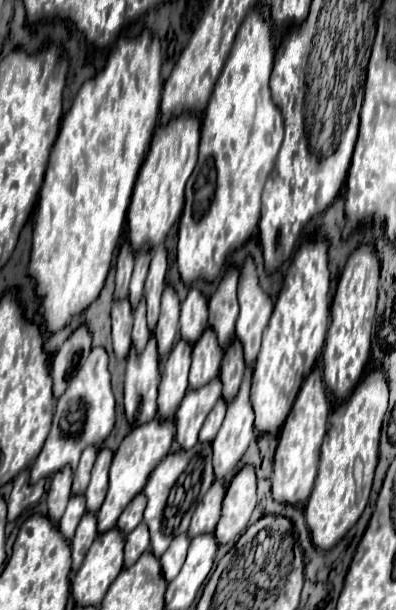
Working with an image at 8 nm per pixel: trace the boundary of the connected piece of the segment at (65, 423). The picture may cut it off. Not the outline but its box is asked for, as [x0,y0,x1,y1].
[31,348,115,482]

